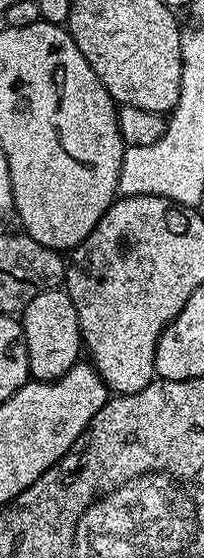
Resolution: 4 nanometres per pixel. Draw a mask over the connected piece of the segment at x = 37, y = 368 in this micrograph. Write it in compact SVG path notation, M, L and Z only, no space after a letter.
M50 288L37 294L21 313L23 337L29 354L29 370L35 380L59 380L81 360L81 337L77 312L66 291Z

